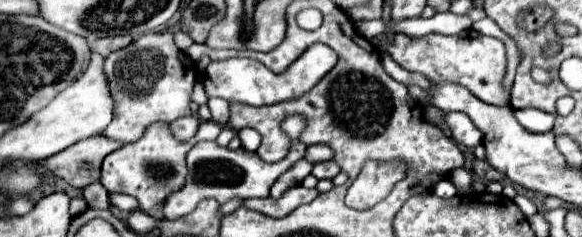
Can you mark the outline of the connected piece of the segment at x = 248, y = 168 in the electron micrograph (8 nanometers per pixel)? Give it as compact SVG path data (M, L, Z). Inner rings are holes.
M200 142L188 152L186 184L182 190L178 190L176 194L170 194L166 198L164 216L168 220L186 216L204 198L214 198L214 200L218 200L218 204L224 204L232 198L266 198L270 194L270 186L276 182L276 178L306 154L302 150L304 150L304 144L294 142L292 152L286 158L282 158L280 162L268 164L256 152L248 152L244 148L228 150L228 148L220 148L216 142Z

